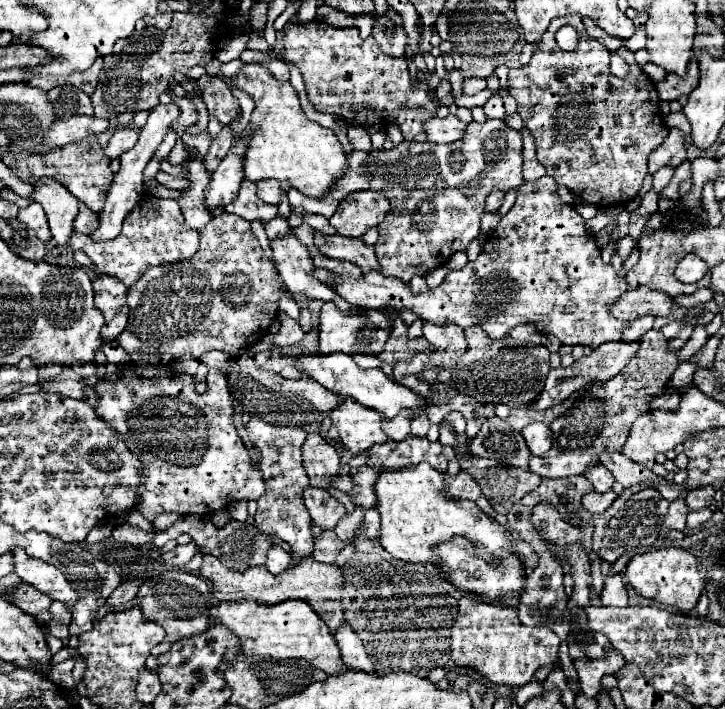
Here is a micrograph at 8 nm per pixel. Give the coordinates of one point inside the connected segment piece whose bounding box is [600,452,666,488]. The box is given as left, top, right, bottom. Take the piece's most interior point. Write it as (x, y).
(628, 473)

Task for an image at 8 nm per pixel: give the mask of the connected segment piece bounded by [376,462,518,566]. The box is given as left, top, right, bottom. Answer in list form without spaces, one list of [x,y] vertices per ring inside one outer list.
[[[420,462],[418,466],[400,470],[384,470],[376,480],[376,496],[382,516],[380,528],[382,548],[388,550],[398,560],[440,564],[434,546],[454,538],[470,540],[474,544],[476,556],[488,560],[488,564],[492,566],[496,566],[494,554],[500,550],[518,554],[512,532],[508,532],[488,514],[484,514],[472,500],[448,498],[442,474],[436,472],[428,462]]]

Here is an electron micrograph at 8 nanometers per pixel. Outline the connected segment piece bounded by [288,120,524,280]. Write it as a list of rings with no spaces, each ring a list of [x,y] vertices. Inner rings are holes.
[[[486,120],[484,124],[470,122],[468,132],[464,134],[464,140],[452,142],[452,144],[432,144],[432,142],[400,142],[398,146],[390,150],[372,150],[370,154],[354,150],[348,154],[348,172],[340,178],[336,188],[328,192],[328,196],[316,200],[300,196],[298,190],[290,190],[290,206],[292,216],[288,218],[288,224],[292,228],[302,224],[302,212],[332,216],[336,210],[336,204],[348,196],[348,192],[354,190],[380,190],[388,194],[388,200],[392,204],[388,216],[378,226],[380,236],[374,246],[376,258],[380,264],[380,270],[384,276],[394,276],[398,280],[410,280],[416,274],[428,274],[436,270],[438,266],[446,264],[448,258],[458,252],[466,250],[468,244],[480,234],[480,220],[484,214],[484,200],[486,196],[498,188],[498,190],[510,190],[518,188],[522,184],[522,136],[520,132],[512,130],[504,120]]]

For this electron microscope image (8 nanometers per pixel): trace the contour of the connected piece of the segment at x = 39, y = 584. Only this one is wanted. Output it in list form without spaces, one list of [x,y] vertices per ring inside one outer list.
[[[14,548],[12,552],[16,556],[14,572],[22,578],[22,582],[26,582],[26,584],[38,588],[40,592],[48,594],[52,600],[64,602],[68,608],[72,608],[76,604],[78,594],[70,588],[70,582],[60,572],[60,568],[56,568],[56,566],[52,566],[48,562],[30,558],[20,548]]]

